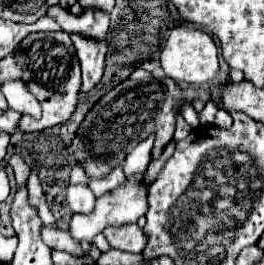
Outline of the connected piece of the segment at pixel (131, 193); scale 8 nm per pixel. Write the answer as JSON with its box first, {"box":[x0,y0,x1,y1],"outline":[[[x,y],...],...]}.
{"box":[69,135,155,241],"outline":[[[149,135],[145,141],[141,141],[127,157],[125,157],[125,167],[123,167],[123,171],[125,171],[125,183],[123,185],[119,185],[115,191],[111,191],[111,193],[107,193],[107,195],[103,195],[103,197],[99,197],[97,199],[97,203],[95,203],[95,209],[91,211],[91,213],[87,213],[87,215],[73,215],[73,219],[71,219],[71,229],[69,229],[69,233],[73,235],[73,239],[77,239],[77,241],[91,241],[97,233],[103,233],[103,229],[107,229],[107,227],[115,227],[115,225],[127,225],[127,223],[137,223],[137,219],[139,217],[143,217],[145,213],[147,213],[147,207],[149,207],[149,203],[147,203],[147,193],[149,193],[149,189],[147,189],[147,183],[145,183],[145,171],[147,171],[147,167],[149,167],[149,163],[151,163],[151,153],[153,153],[153,143],[155,143],[155,135]]]}

